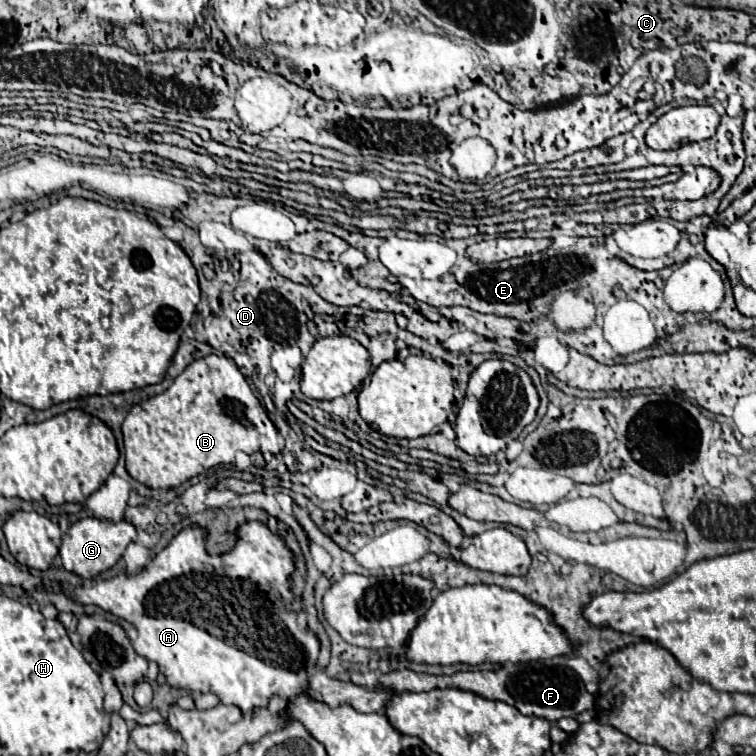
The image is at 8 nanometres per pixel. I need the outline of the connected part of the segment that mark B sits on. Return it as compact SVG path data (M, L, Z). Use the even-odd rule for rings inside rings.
M210 354L206 358L194 360L162 394L132 406L126 420L122 422L122 436L124 436L124 456L126 456L126 470L128 474L148 488L178 488L186 480L204 474L208 468L218 464L232 464L234 454L238 450L252 454L252 452L270 452L279 454L285 446L285 440L274 426L272 420L254 392L250 390L246 378L238 370L236 362L226 356ZM224 400L236 400L244 406L244 420L236 420L234 416L226 414Z

